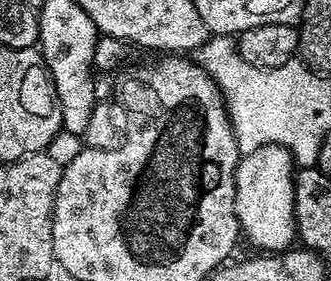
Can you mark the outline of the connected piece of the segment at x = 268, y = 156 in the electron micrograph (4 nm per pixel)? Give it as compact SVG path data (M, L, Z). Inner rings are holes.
M260 146L255 152L241 154L235 172L235 216L240 233L261 252L284 252L297 238L297 217L293 211L295 163L285 146Z

